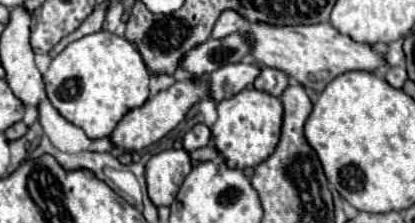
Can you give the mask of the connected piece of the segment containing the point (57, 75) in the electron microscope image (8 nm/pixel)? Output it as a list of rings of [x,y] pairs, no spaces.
[[[97,31],[69,43],[51,61],[43,81],[47,97],[61,117],[81,127],[91,139],[111,135],[123,115],[141,107],[149,97],[149,71],[141,53],[133,43],[109,31]]]

